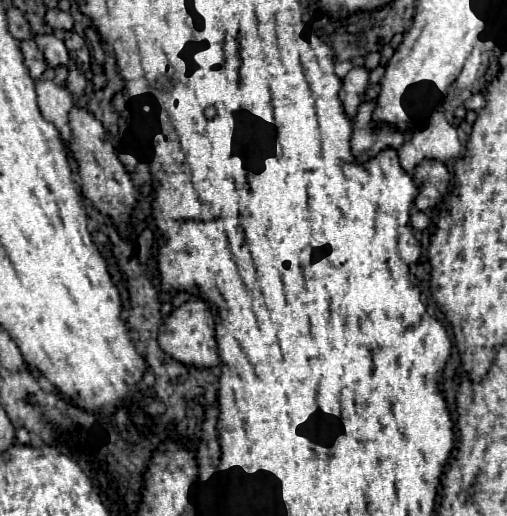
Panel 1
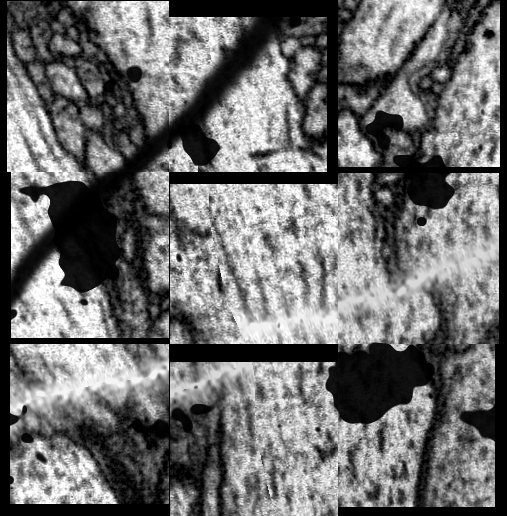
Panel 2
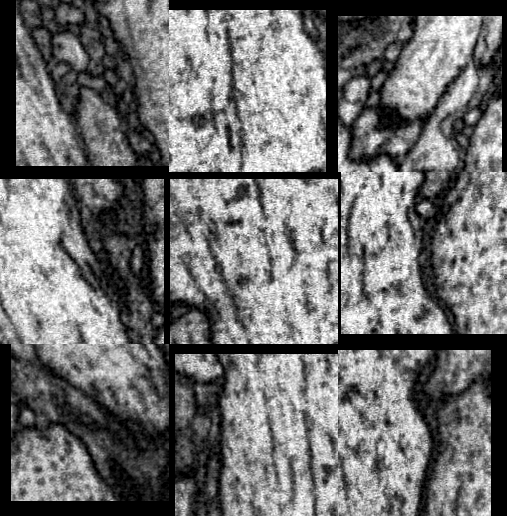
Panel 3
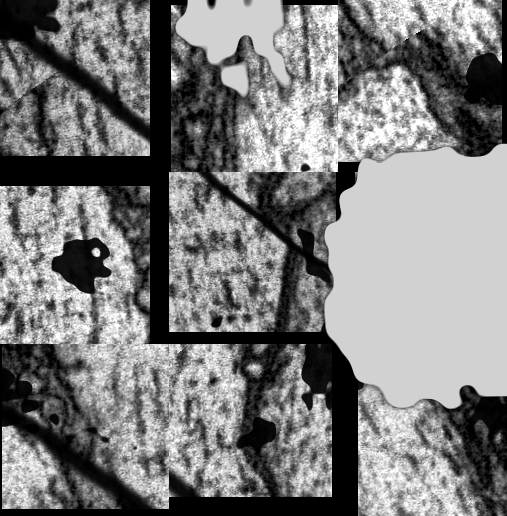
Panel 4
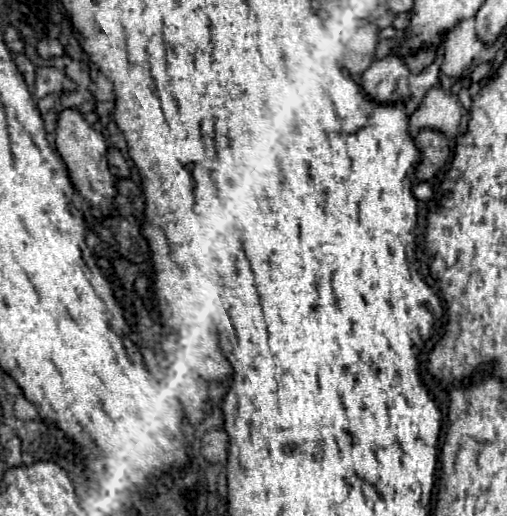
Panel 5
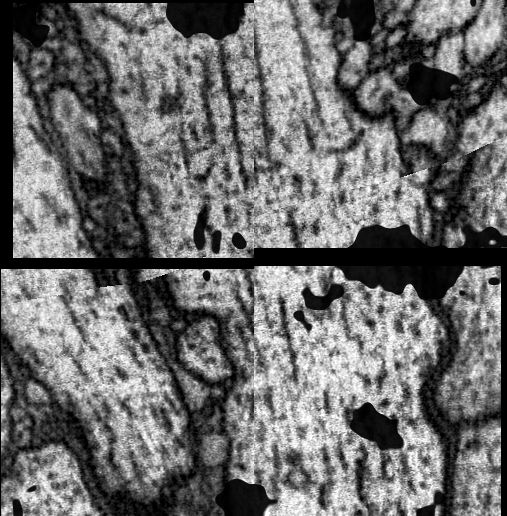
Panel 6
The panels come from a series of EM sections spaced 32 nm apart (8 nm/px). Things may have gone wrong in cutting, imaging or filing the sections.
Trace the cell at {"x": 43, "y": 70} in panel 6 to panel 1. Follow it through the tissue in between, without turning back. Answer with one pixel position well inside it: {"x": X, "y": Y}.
{"x": 56, "y": 55}

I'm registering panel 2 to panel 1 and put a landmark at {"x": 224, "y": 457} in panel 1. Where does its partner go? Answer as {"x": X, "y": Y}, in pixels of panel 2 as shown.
{"x": 229, "y": 478}

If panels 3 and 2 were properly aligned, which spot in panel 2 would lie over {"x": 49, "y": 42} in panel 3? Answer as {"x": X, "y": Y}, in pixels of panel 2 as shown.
{"x": 42, "y": 74}

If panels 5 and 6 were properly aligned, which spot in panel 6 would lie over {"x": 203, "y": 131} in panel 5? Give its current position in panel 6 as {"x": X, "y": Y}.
{"x": 215, "y": 144}

